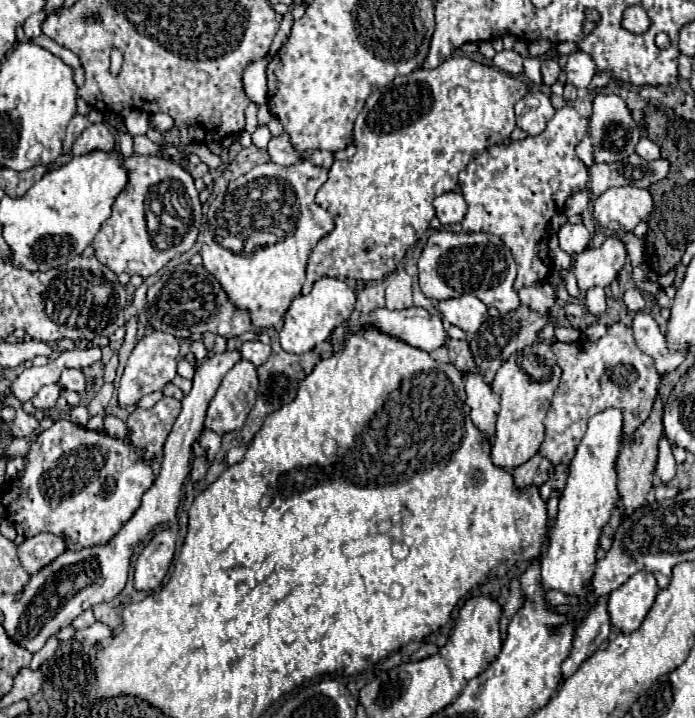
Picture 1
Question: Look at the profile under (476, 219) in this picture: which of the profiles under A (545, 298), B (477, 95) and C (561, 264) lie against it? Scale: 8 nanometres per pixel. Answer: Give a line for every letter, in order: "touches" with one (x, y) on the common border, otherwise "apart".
A: touches (533, 284)
B: touches (474, 158)
C: touches (548, 251)

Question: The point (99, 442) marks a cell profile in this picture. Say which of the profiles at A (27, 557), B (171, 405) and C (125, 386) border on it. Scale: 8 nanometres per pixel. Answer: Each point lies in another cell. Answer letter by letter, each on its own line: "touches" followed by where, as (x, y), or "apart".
A: touches (49, 532)
B: touches (138, 451)
C: apart

